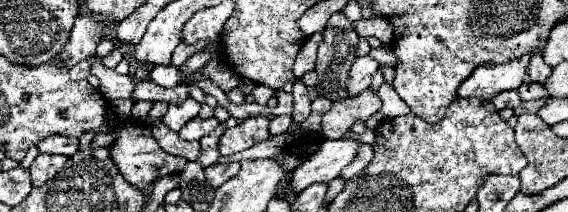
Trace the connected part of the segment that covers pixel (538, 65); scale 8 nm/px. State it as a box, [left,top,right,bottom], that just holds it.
[528,56,552,84]

